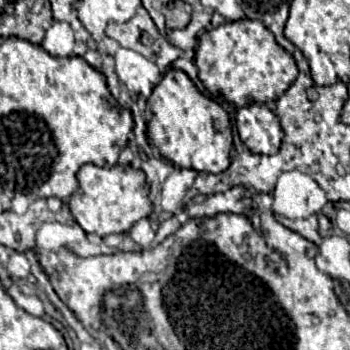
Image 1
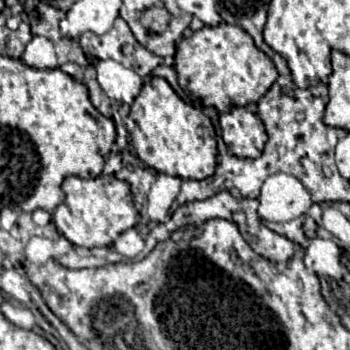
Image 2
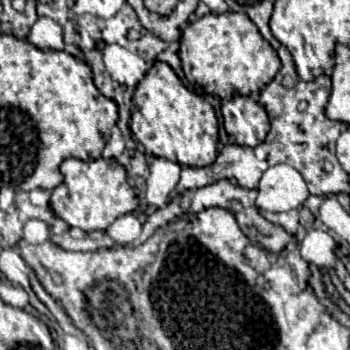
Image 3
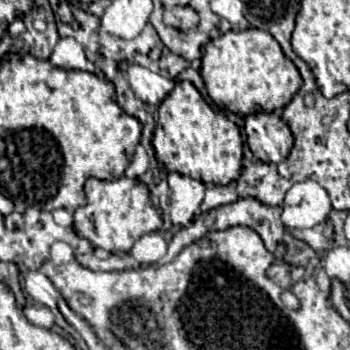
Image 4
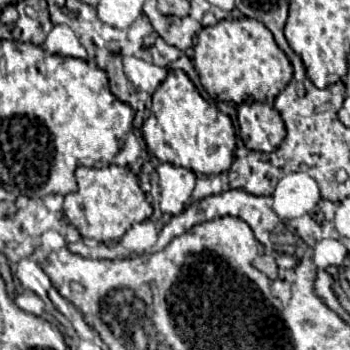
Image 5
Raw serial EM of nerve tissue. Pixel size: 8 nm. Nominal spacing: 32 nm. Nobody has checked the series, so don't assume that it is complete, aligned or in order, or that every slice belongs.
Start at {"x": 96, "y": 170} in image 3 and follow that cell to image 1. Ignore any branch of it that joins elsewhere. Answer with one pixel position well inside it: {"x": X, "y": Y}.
{"x": 110, "y": 202}

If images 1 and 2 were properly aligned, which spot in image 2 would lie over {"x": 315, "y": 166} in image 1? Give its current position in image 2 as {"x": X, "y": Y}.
{"x": 300, "y": 168}

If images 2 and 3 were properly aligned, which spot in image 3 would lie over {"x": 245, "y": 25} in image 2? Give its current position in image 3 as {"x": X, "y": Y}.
{"x": 252, "y": 14}

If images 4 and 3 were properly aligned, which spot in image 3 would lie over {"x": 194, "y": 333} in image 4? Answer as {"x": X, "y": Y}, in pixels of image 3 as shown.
{"x": 168, "y": 315}

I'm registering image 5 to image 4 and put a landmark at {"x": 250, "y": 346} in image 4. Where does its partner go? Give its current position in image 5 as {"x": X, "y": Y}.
{"x": 239, "y": 336}

